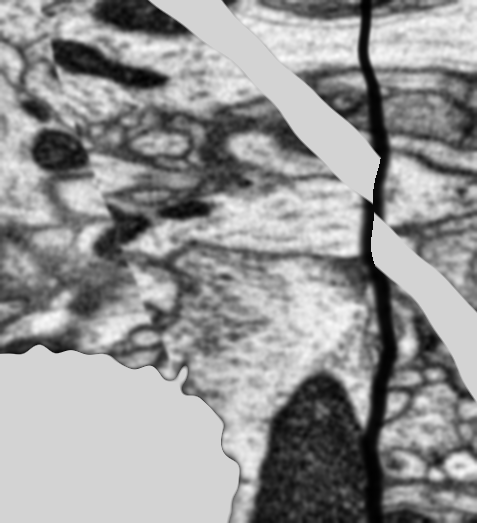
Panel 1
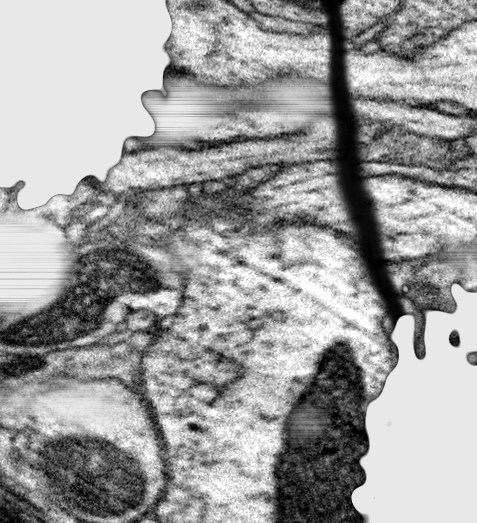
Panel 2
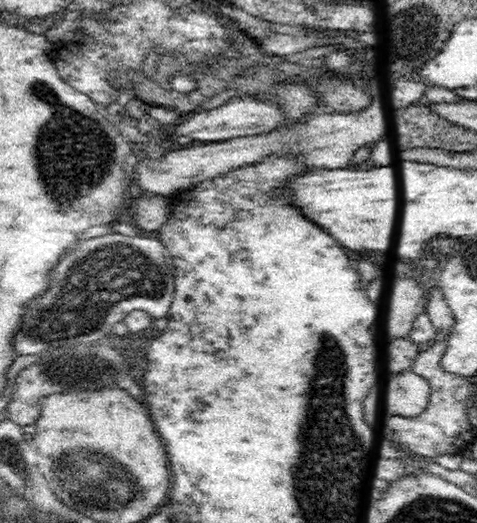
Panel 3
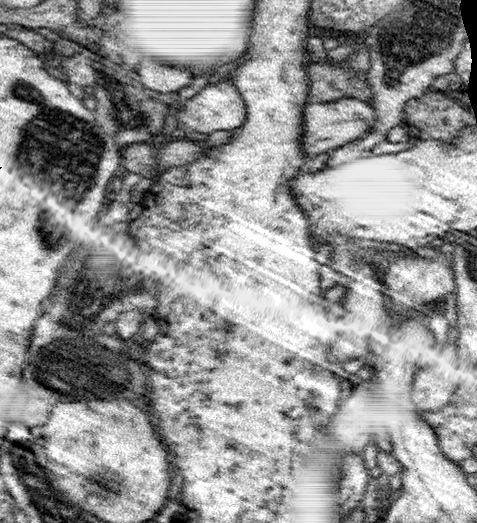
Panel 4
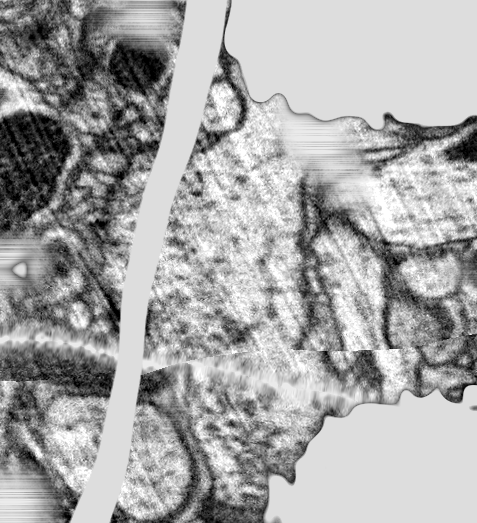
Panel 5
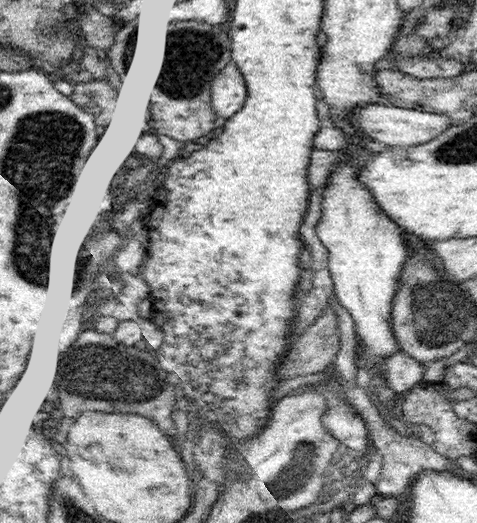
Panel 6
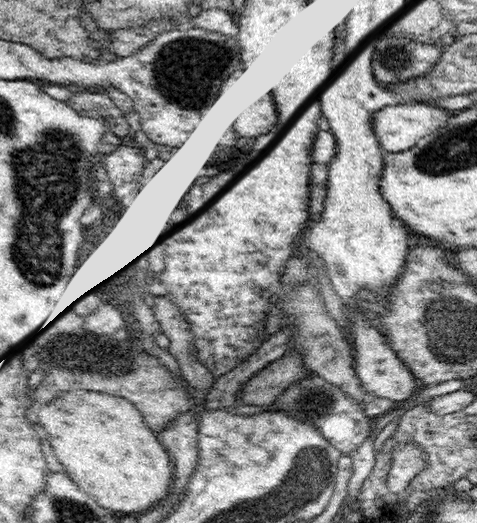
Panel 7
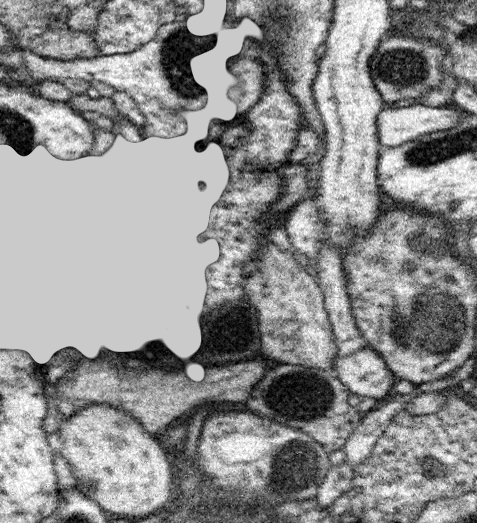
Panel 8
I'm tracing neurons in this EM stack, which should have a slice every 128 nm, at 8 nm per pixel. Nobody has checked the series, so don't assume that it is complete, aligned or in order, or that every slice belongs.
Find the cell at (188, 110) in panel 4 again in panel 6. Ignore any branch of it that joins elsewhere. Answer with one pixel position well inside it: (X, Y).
(229, 92)

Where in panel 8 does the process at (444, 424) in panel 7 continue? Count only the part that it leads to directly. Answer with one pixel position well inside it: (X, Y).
(418, 459)

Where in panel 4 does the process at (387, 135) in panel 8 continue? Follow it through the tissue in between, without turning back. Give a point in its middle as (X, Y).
(326, 127)

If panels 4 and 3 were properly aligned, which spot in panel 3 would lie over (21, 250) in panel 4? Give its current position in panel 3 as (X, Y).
(19, 246)

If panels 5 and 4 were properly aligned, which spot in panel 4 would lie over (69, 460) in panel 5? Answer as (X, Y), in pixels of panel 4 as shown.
(76, 469)

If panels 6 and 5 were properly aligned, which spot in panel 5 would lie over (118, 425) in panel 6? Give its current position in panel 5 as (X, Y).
(100, 405)

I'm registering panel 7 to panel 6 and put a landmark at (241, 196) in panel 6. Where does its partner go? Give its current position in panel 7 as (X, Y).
(245, 202)

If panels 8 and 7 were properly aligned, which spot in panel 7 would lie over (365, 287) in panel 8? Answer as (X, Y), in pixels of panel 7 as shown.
(384, 300)

